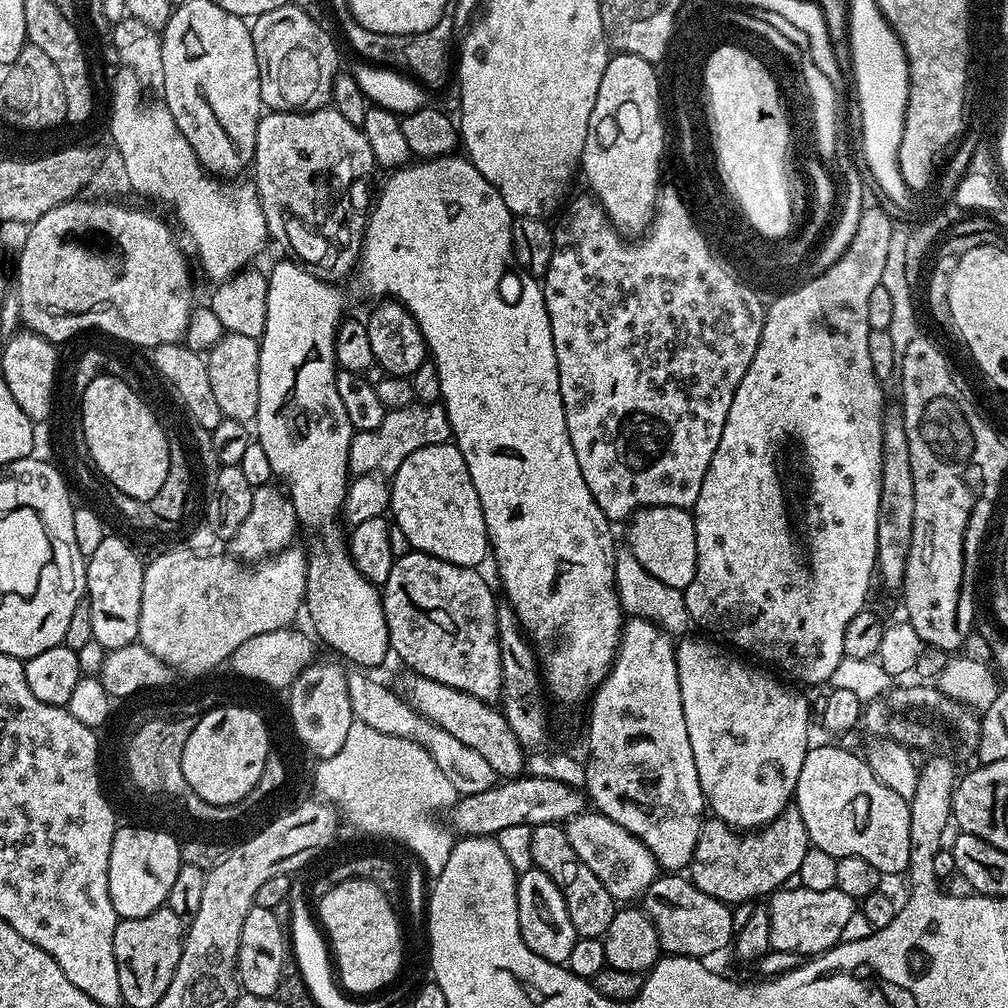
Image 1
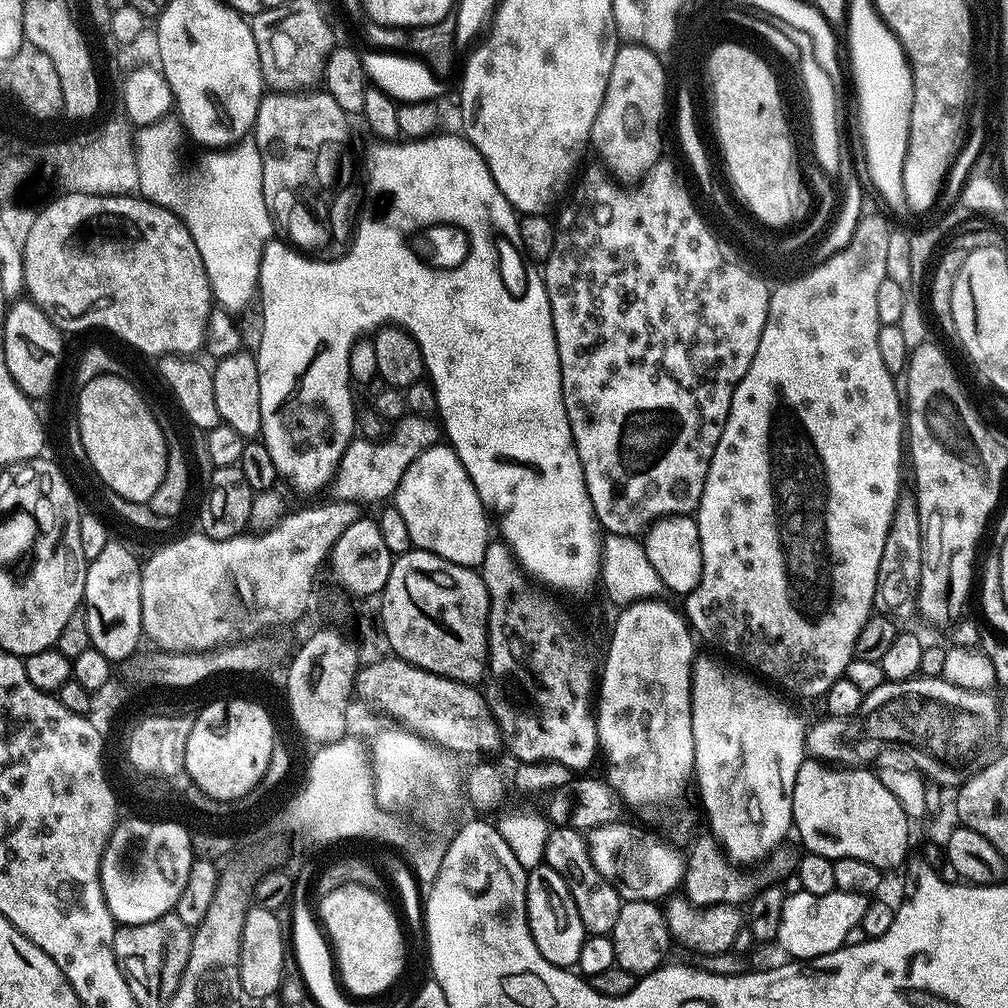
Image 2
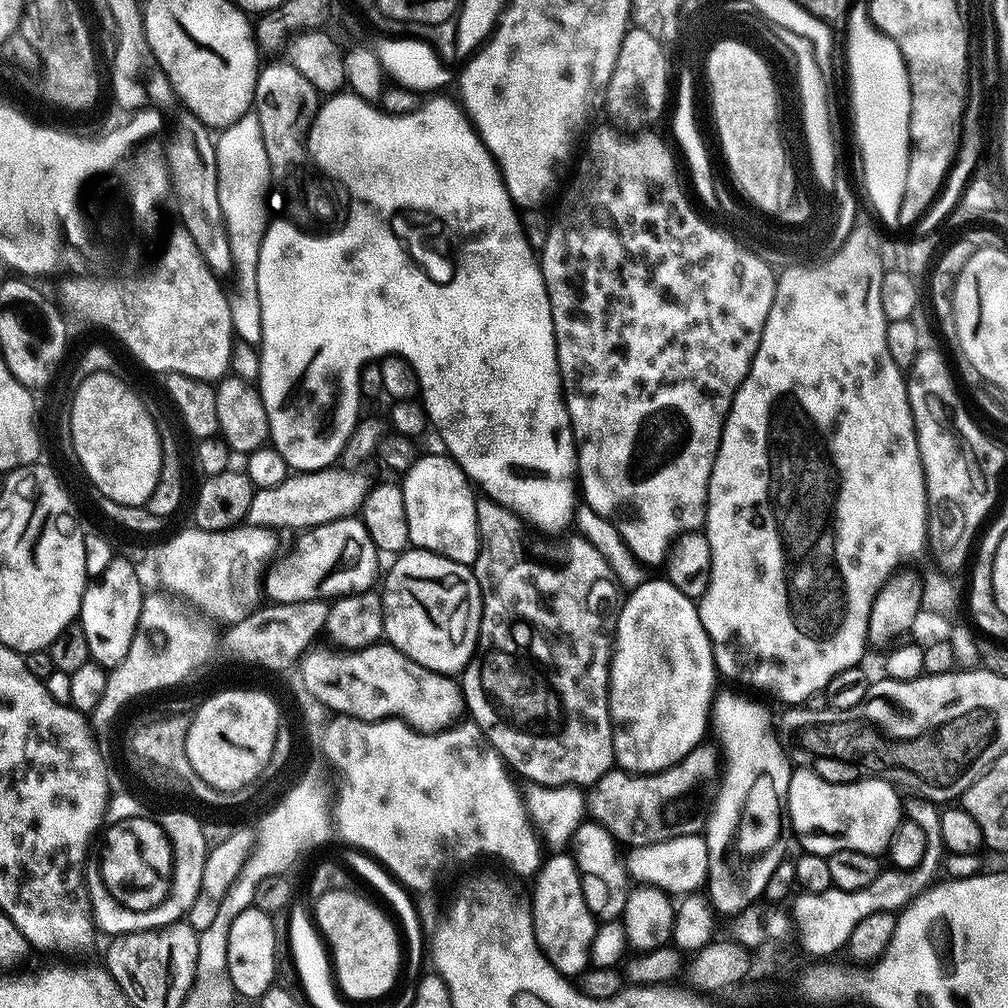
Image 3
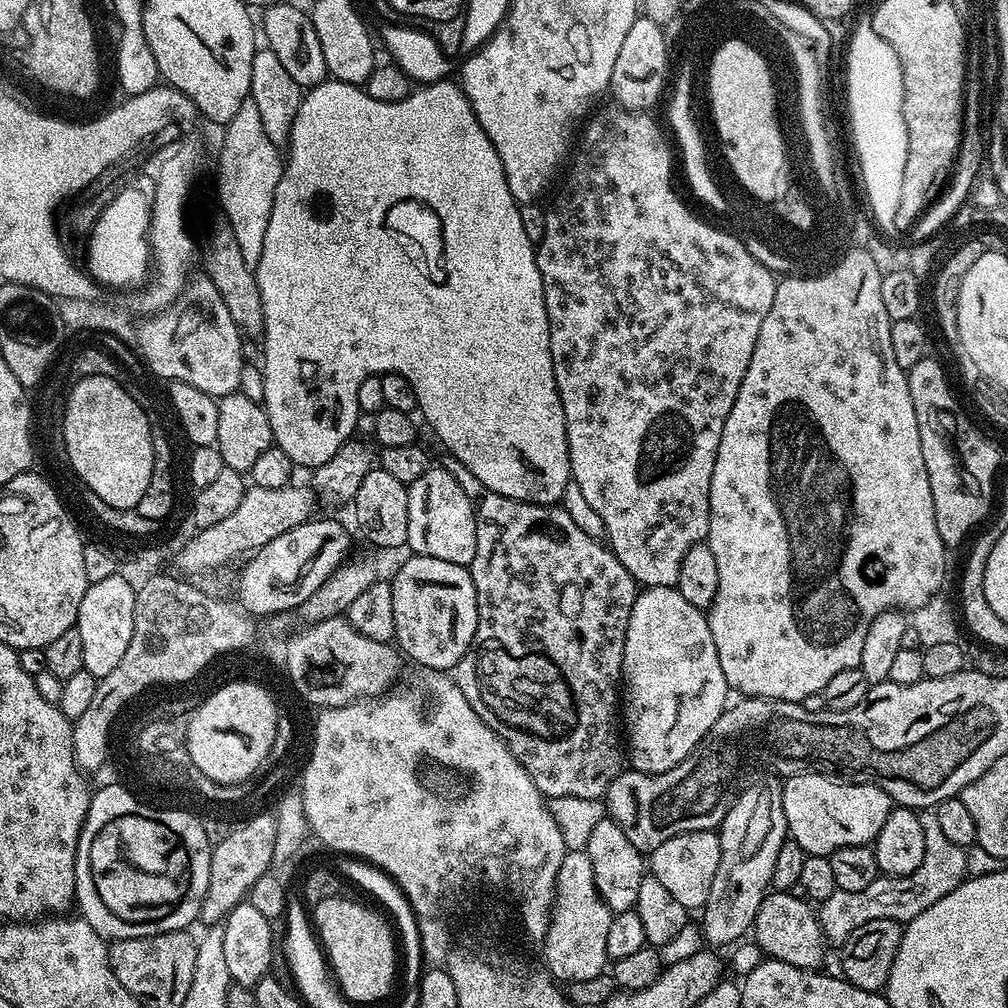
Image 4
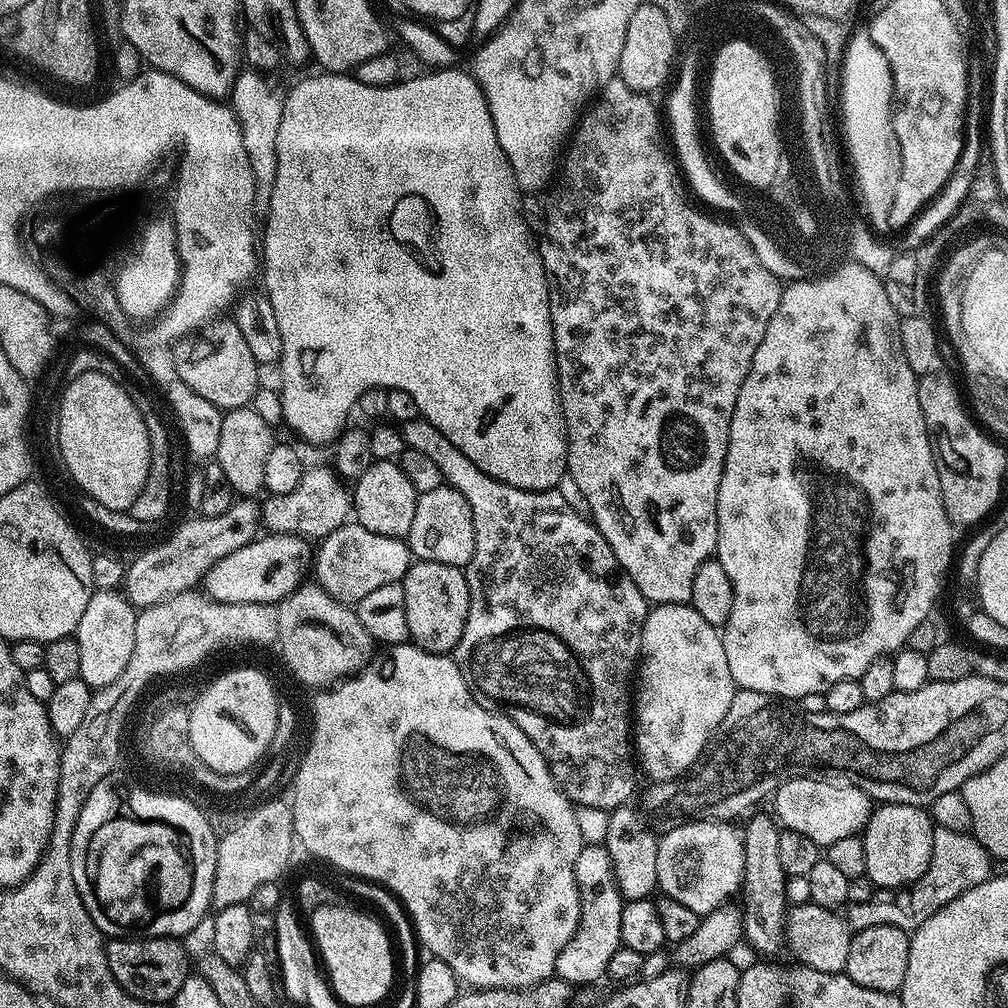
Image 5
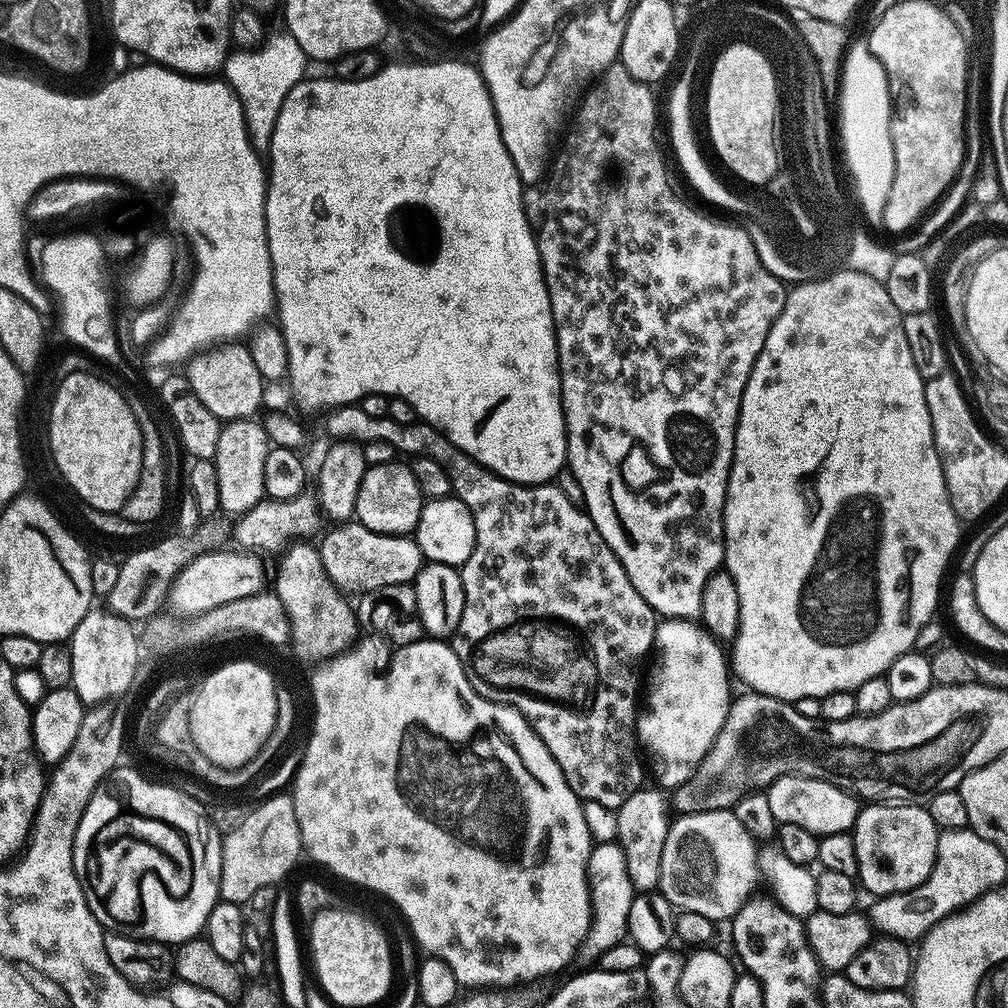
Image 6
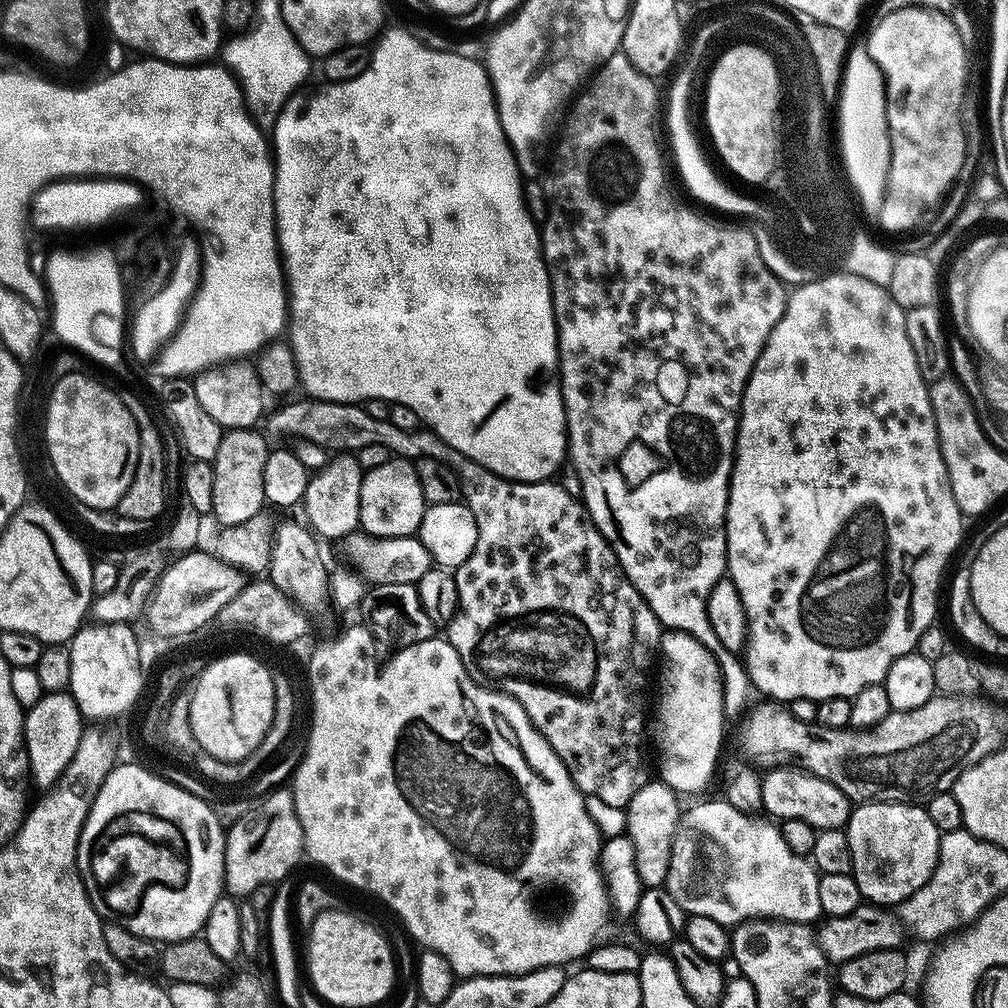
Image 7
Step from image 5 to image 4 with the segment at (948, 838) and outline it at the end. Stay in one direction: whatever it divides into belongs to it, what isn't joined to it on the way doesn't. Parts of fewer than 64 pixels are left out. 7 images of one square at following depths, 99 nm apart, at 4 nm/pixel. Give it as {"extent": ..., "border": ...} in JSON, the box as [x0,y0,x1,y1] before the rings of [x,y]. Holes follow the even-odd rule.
{"extent":[818,810,967,942],"border":[[[924,810],[919,813],[922,822],[922,830],[926,834],[926,854],[922,858],[922,866],[914,870],[908,876],[881,875],[866,890],[854,890],[853,892],[836,891],[830,894],[818,908],[820,925],[825,937],[829,941],[842,942],[858,926],[866,922],[874,922],[874,918],[890,918],[907,922],[918,918],[926,906],[934,906],[938,898],[946,898],[950,890],[954,890],[959,884],[964,883],[967,872],[967,851],[962,846],[954,846],[949,842],[945,832],[938,827],[938,818],[935,811]]]}

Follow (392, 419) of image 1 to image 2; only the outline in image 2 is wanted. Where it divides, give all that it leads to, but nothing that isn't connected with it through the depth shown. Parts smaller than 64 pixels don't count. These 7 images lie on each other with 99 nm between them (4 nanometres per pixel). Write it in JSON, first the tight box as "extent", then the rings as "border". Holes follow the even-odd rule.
{"extent":[330,416,442,504],"border":[[[405,416],[397,421],[391,434],[381,441],[363,438],[353,439],[337,464],[336,472],[330,481],[333,499],[339,503],[370,504],[383,503],[384,499],[393,497],[400,485],[402,474],[409,468],[410,462],[424,453],[442,438],[441,427],[427,417]]]}

